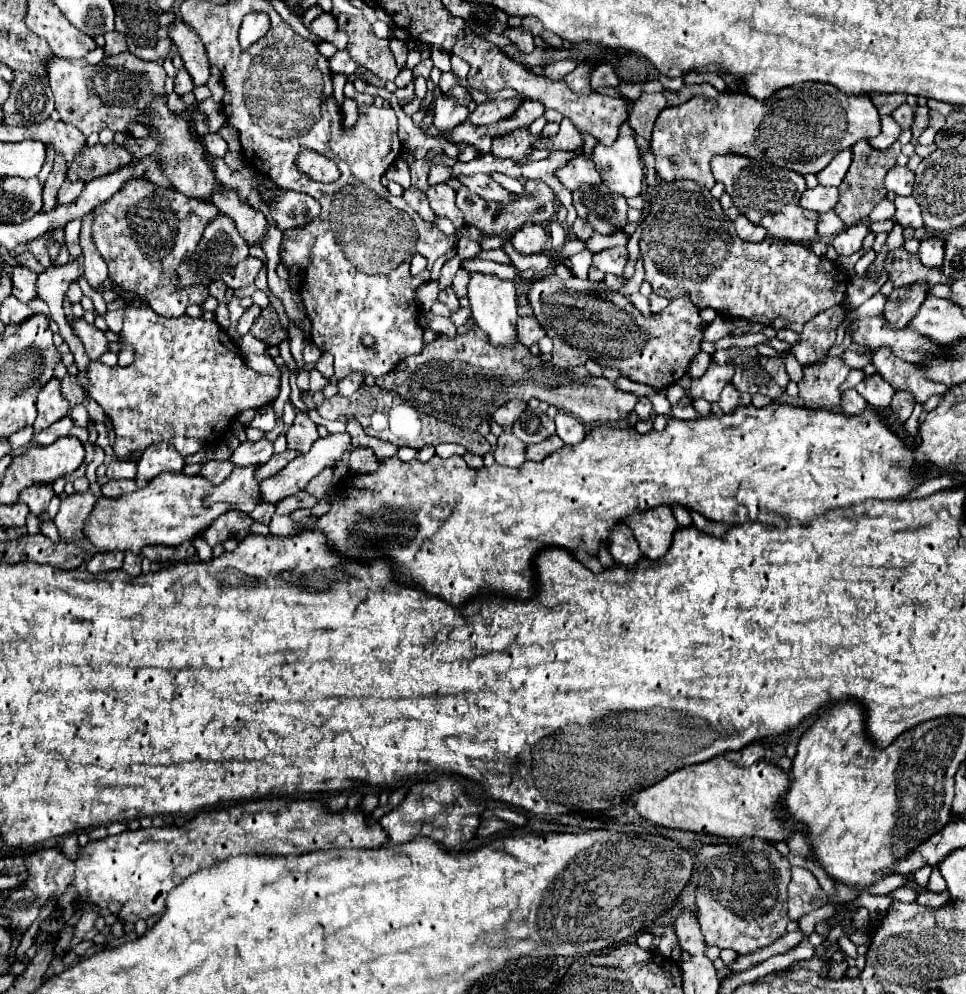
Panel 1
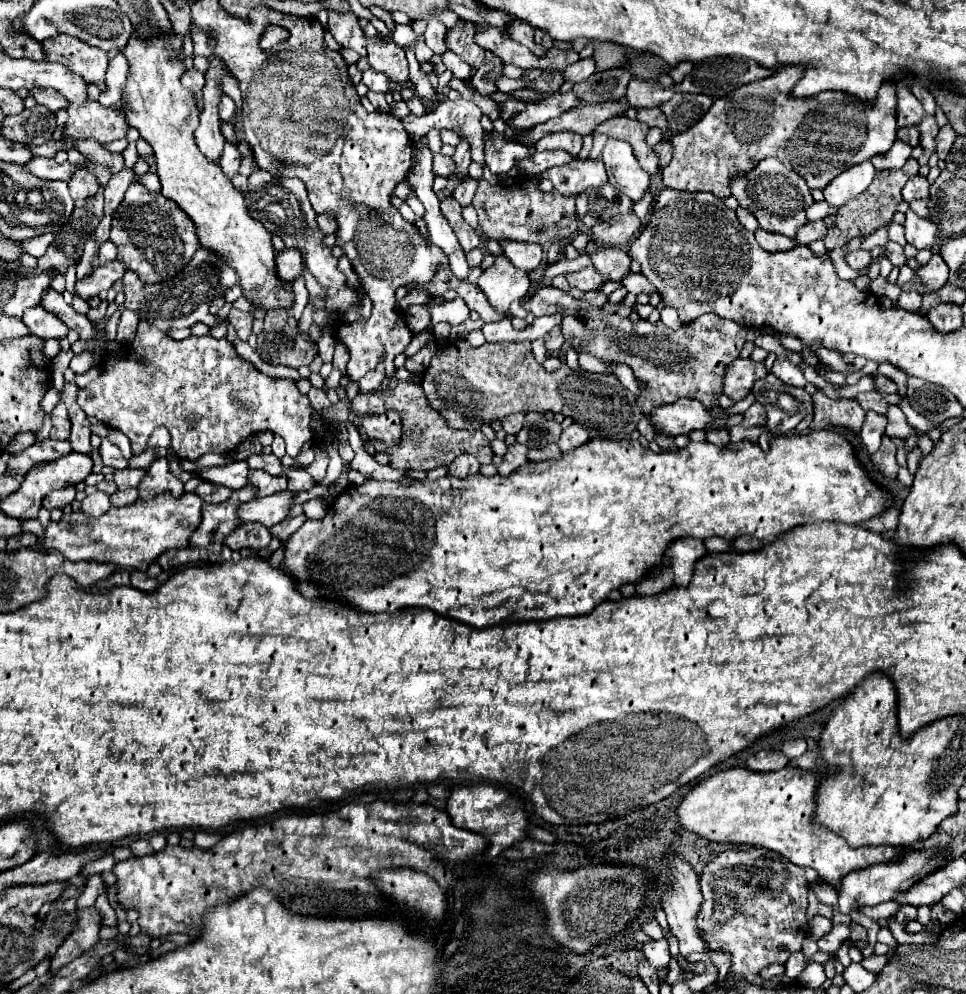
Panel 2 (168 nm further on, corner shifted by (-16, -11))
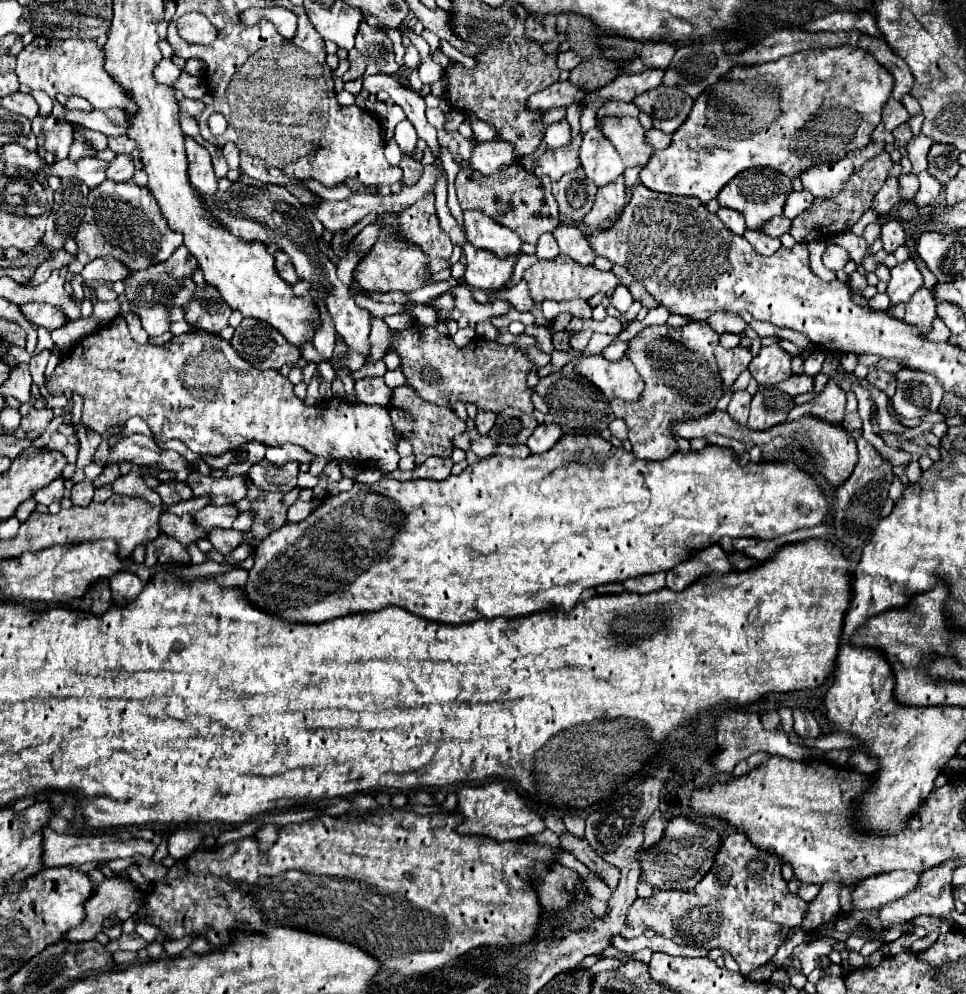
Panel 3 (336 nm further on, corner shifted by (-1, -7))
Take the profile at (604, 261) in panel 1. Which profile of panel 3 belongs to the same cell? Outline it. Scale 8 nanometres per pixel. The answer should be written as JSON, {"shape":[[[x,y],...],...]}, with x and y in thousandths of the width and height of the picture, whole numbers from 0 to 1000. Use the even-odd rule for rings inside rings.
{"shape":[[[579,225],[572,231],[572,237],[575,237],[577,245],[579,245],[581,256],[587,256],[589,260],[593,260],[595,264],[599,264],[604,268],[614,266],[616,254],[610,252],[610,245],[606,245],[606,235],[601,235],[599,229]]]}

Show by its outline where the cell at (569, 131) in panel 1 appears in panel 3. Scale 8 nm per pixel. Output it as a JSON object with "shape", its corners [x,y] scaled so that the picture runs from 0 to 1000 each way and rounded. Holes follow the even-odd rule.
{"shape":[[[508,141],[496,143],[486,159],[486,167],[498,175],[510,175],[514,169],[523,169],[523,165],[535,165],[537,161],[527,153],[527,145]]]}

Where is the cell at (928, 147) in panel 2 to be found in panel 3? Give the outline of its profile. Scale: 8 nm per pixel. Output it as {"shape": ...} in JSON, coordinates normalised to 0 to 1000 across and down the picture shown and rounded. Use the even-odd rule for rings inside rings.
{"shape":[[[939,125],[929,127],[929,129],[924,131],[924,137],[927,137],[927,143],[924,143],[927,149],[937,149],[937,147],[941,145],[941,141],[945,139],[945,135],[941,133],[941,127],[939,127]]]}

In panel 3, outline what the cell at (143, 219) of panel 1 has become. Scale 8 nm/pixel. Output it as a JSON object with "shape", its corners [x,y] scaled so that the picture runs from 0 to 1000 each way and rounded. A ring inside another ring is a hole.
{"shape":[[[109,181],[100,189],[96,189],[90,197],[88,217],[86,217],[84,227],[78,233],[78,243],[80,243],[80,262],[84,266],[90,266],[105,258],[117,258],[117,260],[125,262],[127,266],[134,266],[134,270],[138,270],[138,272],[150,272],[158,266],[171,264],[189,245],[189,237],[173,227],[173,221],[165,213],[163,203],[152,189],[142,187],[138,181],[125,183],[125,185]]]}

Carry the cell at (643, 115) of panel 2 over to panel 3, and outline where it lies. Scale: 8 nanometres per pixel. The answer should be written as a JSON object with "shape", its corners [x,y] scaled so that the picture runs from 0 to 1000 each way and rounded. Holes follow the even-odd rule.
{"shape":[[[630,103],[618,111],[616,119],[620,123],[624,119],[645,117],[645,115],[649,115],[649,117],[661,117],[661,111],[659,111],[659,107],[655,103]]]}

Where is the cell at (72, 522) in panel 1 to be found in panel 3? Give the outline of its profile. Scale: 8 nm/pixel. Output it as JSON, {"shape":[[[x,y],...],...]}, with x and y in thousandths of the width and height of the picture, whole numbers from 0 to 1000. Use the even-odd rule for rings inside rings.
{"shape":[[[88,481],[86,485],[82,485],[82,487],[78,487],[78,489],[73,491],[73,503],[76,503],[78,509],[88,509],[88,507],[94,505],[96,495],[98,495],[98,491],[96,491],[94,483]]]}

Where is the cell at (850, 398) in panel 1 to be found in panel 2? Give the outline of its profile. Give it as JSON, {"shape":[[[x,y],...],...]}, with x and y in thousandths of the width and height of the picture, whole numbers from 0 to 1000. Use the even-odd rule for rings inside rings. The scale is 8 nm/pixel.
{"shape":[[[903,412],[896,416],[896,425],[894,425],[892,433],[890,433],[890,439],[892,439],[894,447],[899,449],[901,457],[905,457],[911,451],[911,443],[913,443],[917,427],[919,427],[919,423],[913,416],[903,414]]]}

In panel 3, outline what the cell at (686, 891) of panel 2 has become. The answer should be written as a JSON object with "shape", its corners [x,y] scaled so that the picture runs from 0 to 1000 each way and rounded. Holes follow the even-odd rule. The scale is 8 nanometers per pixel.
{"shape":[[[678,815],[678,817],[674,819],[674,823],[668,827],[668,835],[666,835],[666,837],[668,837],[668,847],[666,847],[666,851],[670,853],[672,849],[684,845],[686,835],[688,835],[688,827],[686,827],[686,823],[684,823],[684,817]]]}

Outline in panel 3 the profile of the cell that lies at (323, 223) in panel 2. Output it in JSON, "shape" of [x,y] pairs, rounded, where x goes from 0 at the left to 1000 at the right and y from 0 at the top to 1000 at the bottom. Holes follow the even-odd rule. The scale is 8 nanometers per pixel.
{"shape":[[[448,165],[440,167],[440,173],[436,177],[436,181],[428,187],[417,187],[415,193],[411,195],[403,195],[403,197],[384,197],[384,195],[363,195],[359,201],[353,201],[353,203],[339,203],[334,201],[330,207],[326,207],[326,215],[328,219],[332,221],[332,225],[336,227],[336,231],[341,231],[343,235],[347,233],[353,233],[353,231],[361,231],[365,225],[374,223],[380,215],[396,215],[396,213],[415,213],[415,209],[432,203],[436,197],[448,193],[448,185],[452,181],[452,169]]]}

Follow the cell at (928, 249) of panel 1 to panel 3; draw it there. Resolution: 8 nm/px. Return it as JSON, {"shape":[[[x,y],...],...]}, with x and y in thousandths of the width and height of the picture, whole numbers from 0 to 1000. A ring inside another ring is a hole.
{"shape":[[[945,262],[929,266],[922,272],[922,282],[918,286],[918,298],[922,300],[922,308],[939,306],[941,300],[955,288],[953,274]]]}

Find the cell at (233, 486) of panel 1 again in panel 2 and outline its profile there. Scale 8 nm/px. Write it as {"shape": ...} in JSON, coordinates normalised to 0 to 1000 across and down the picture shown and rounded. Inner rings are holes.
{"shape":[[[253,489],[242,493],[240,499],[228,507],[211,507],[209,527],[207,533],[201,535],[197,547],[199,549],[213,549],[215,545],[230,545],[238,535],[242,535],[251,523],[244,517],[248,507],[259,505],[265,501],[265,489]]]}

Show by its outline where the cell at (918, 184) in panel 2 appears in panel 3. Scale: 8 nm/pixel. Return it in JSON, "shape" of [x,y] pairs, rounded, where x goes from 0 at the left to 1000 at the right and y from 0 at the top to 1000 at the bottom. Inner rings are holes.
{"shape":[[[918,179],[912,191],[906,195],[902,211],[910,217],[916,219],[922,215],[922,211],[931,205],[931,181],[929,179]]]}

